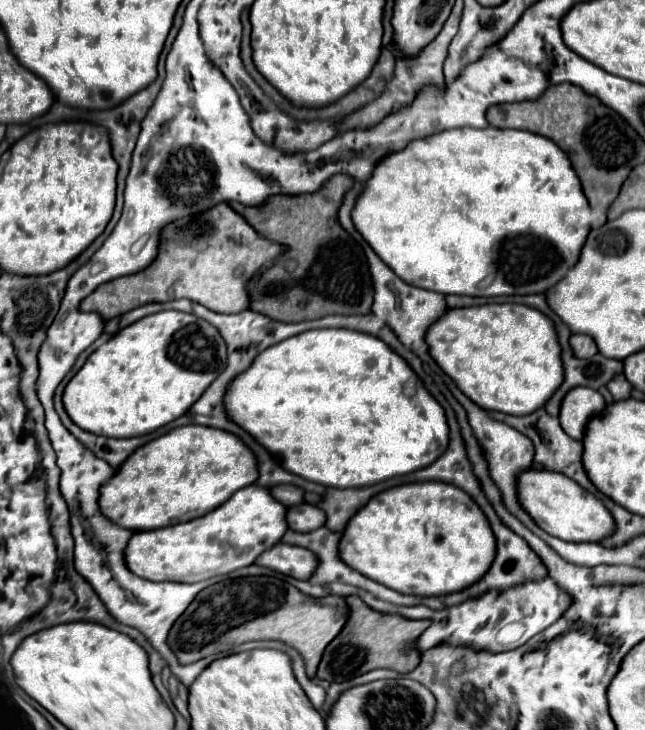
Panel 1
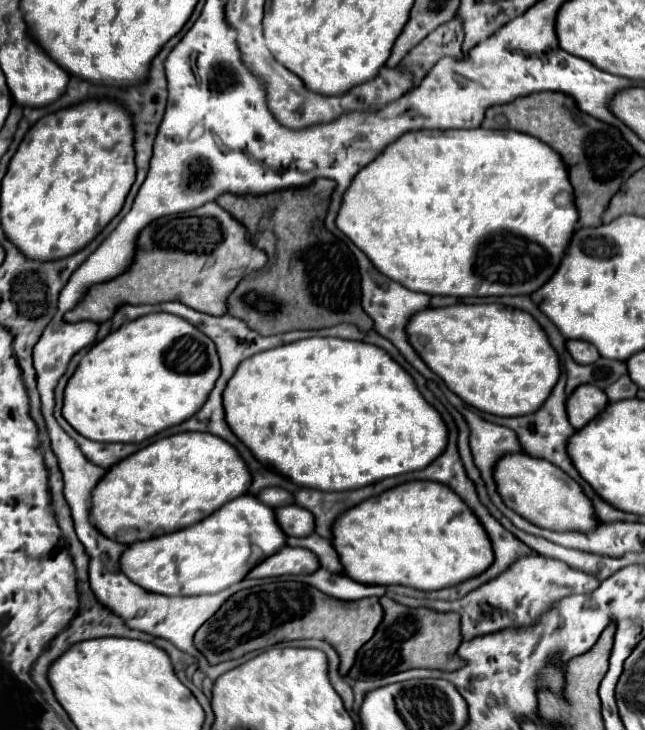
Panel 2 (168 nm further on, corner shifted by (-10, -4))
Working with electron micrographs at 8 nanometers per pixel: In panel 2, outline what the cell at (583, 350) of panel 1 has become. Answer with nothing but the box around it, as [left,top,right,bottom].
[566,340,600,364]

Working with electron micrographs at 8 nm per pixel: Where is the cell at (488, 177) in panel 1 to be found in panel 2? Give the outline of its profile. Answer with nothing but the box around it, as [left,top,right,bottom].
[336,128,576,296]

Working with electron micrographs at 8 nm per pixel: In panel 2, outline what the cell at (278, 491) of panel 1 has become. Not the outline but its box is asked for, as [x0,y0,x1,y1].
[258,488,292,508]

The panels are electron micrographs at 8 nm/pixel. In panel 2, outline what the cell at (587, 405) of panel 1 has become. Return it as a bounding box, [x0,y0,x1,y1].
[566,384,608,430]

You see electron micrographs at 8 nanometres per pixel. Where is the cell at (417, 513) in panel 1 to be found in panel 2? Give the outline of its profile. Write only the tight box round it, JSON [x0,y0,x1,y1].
[332,480,492,590]

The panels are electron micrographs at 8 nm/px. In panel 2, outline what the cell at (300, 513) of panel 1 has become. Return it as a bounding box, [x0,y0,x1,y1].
[274,506,314,536]

